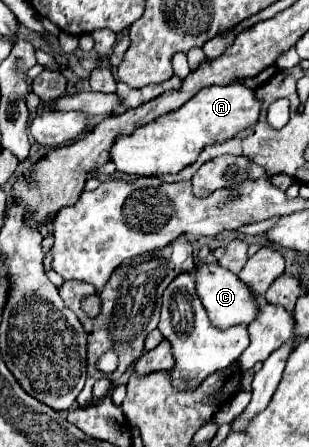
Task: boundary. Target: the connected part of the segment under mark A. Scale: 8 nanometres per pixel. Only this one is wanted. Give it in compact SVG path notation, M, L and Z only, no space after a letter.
M244 84L202 88L192 100L188 100L172 114L164 114L148 122L130 136L120 136L110 150L110 160L122 174L176 174L184 166L196 162L204 146L226 142L228 138L234 138L236 134L256 126L260 106L262 104L258 102L254 90L246 88Z

